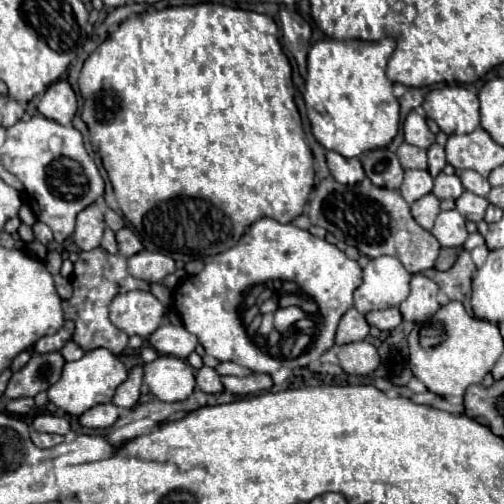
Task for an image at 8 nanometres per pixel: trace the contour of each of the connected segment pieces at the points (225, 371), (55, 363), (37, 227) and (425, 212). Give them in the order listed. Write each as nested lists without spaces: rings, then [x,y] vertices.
[[[232,361],[218,363],[218,365],[216,365],[216,371],[218,371],[220,375],[236,375],[236,377],[246,377],[246,375],[252,373],[252,371],[248,371],[246,367],[242,367],[242,365],[238,365],[238,363],[232,363]]]
[[[44,353],[44,355],[32,355],[32,359],[22,367],[22,371],[14,373],[8,389],[6,399],[16,397],[34,397],[40,391],[46,391],[50,385],[54,385],[60,379],[64,357],[60,353]]]
[[[36,221],[36,223],[32,225],[32,229],[34,229],[34,237],[36,237],[40,243],[48,245],[48,243],[52,241],[52,231],[50,231],[50,227],[48,227],[48,225],[44,225],[44,223]]]
[[[428,193],[426,197],[414,201],[414,203],[410,205],[410,211],[412,211],[412,217],[416,219],[416,223],[418,223],[420,227],[424,227],[424,229],[430,231],[432,225],[434,225],[436,215],[440,213],[440,199],[434,197],[432,193]]]

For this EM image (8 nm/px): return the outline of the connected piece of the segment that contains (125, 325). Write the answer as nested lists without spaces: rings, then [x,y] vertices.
[[[128,291],[110,303],[110,321],[126,335],[148,337],[164,319],[164,305],[148,291]]]

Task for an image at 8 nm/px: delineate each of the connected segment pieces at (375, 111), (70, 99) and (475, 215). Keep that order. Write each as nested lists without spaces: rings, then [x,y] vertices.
[[[392,37],[380,41],[316,41],[308,51],[308,77],[304,101],[314,137],[344,157],[358,157],[376,147],[386,147],[398,133],[400,107],[386,77],[386,63],[396,49]]]
[[[60,79],[54,85],[50,85],[50,89],[46,89],[46,93],[42,95],[42,99],[38,103],[38,111],[44,117],[54,119],[62,125],[72,123],[76,109],[78,109],[76,93],[72,91],[72,87],[66,79]]]
[[[464,191],[462,197],[456,199],[456,209],[462,213],[464,219],[470,219],[474,223],[484,219],[486,207],[488,207],[488,201],[484,197],[478,197],[478,195],[470,193],[470,191]]]

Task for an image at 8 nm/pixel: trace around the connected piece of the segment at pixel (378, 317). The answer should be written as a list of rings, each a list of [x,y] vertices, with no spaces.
[[[390,307],[390,309],[368,313],[366,321],[368,321],[368,325],[378,327],[380,331],[392,331],[402,323],[402,315],[400,315],[400,311],[396,307]]]

